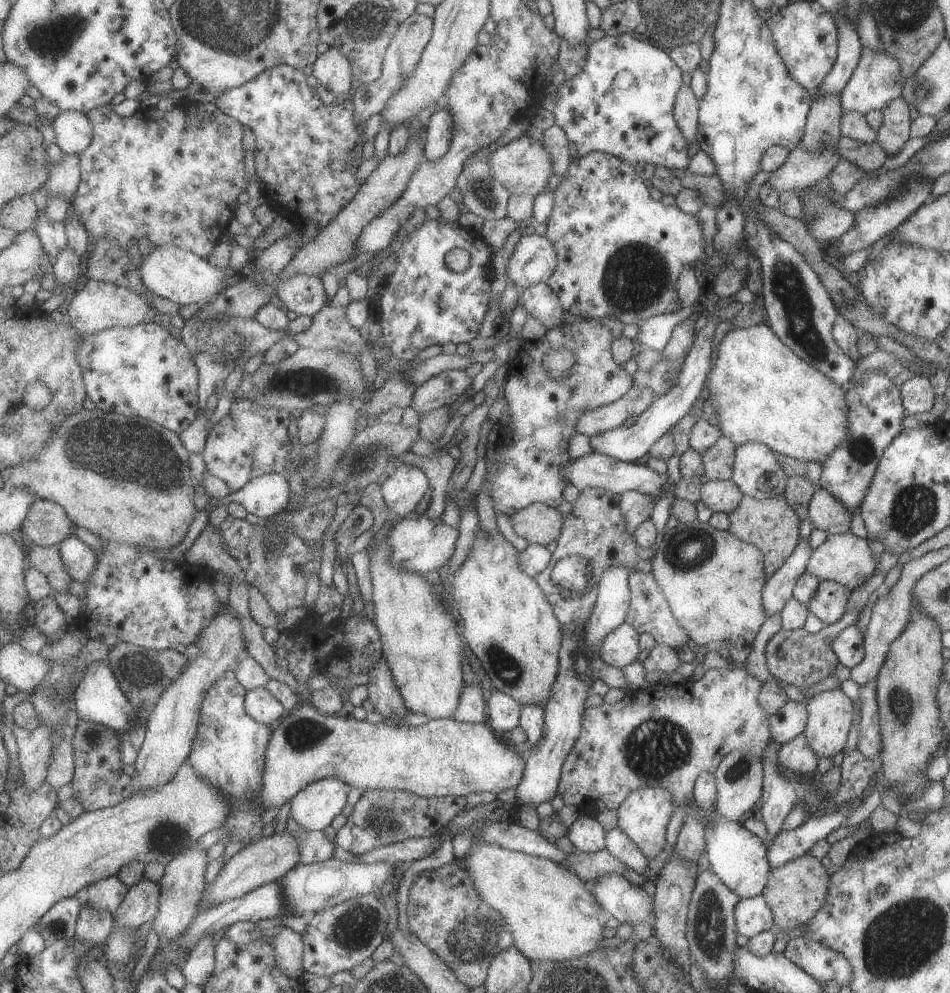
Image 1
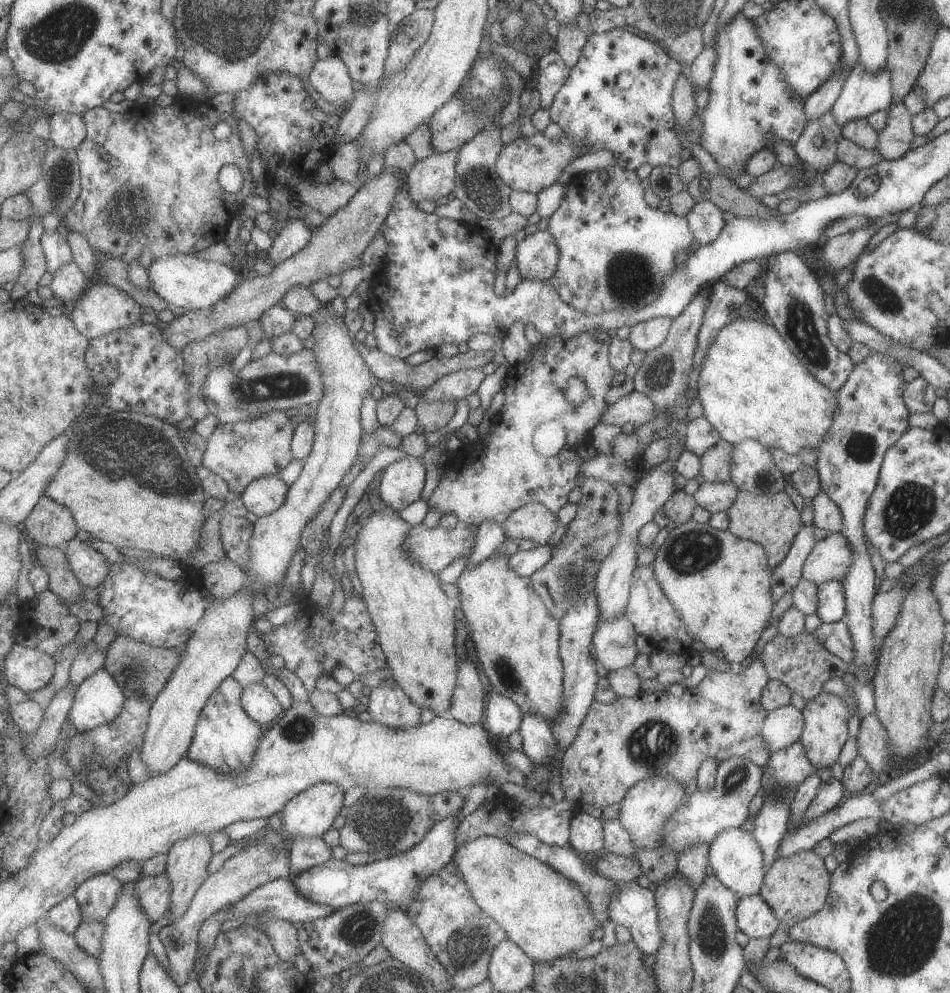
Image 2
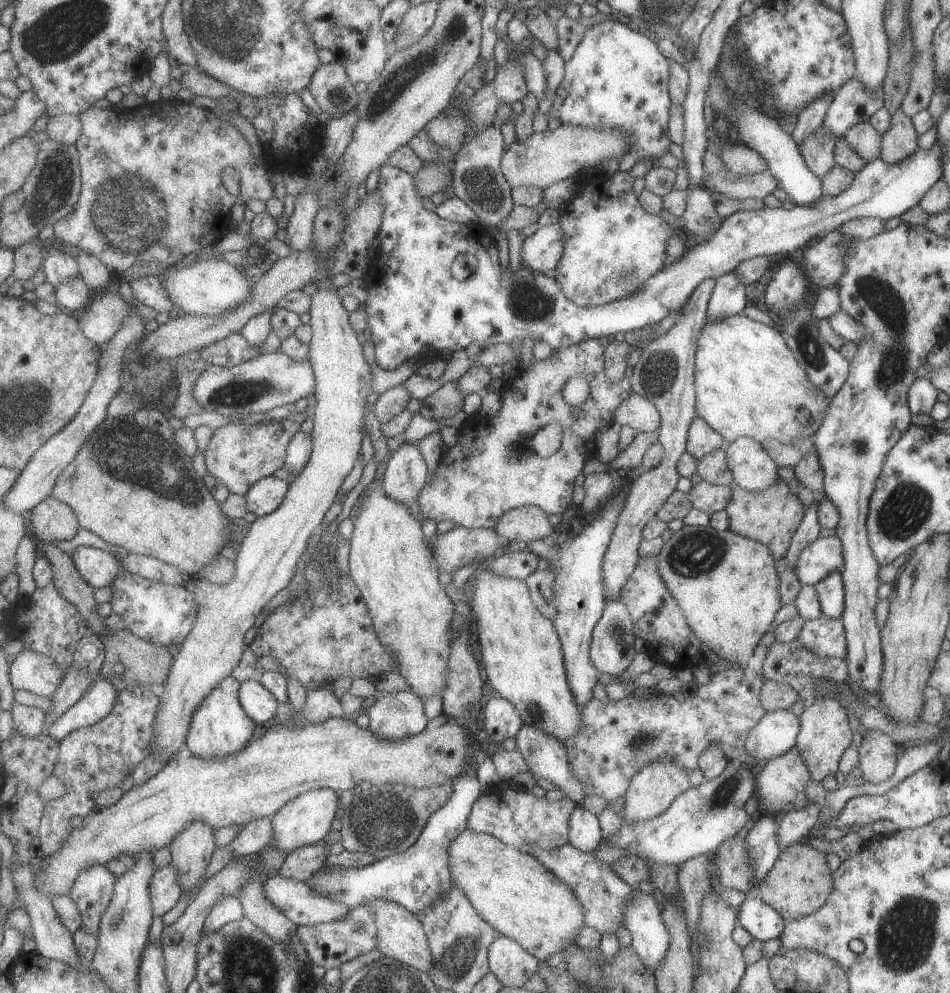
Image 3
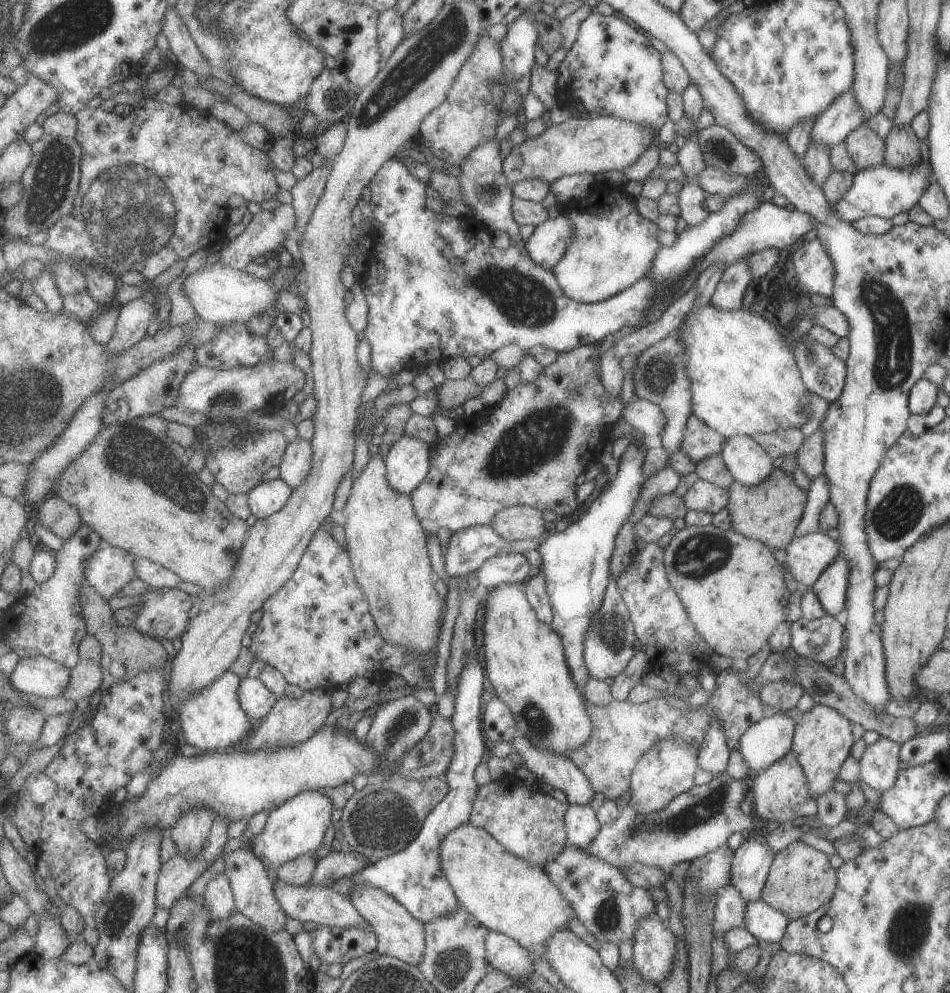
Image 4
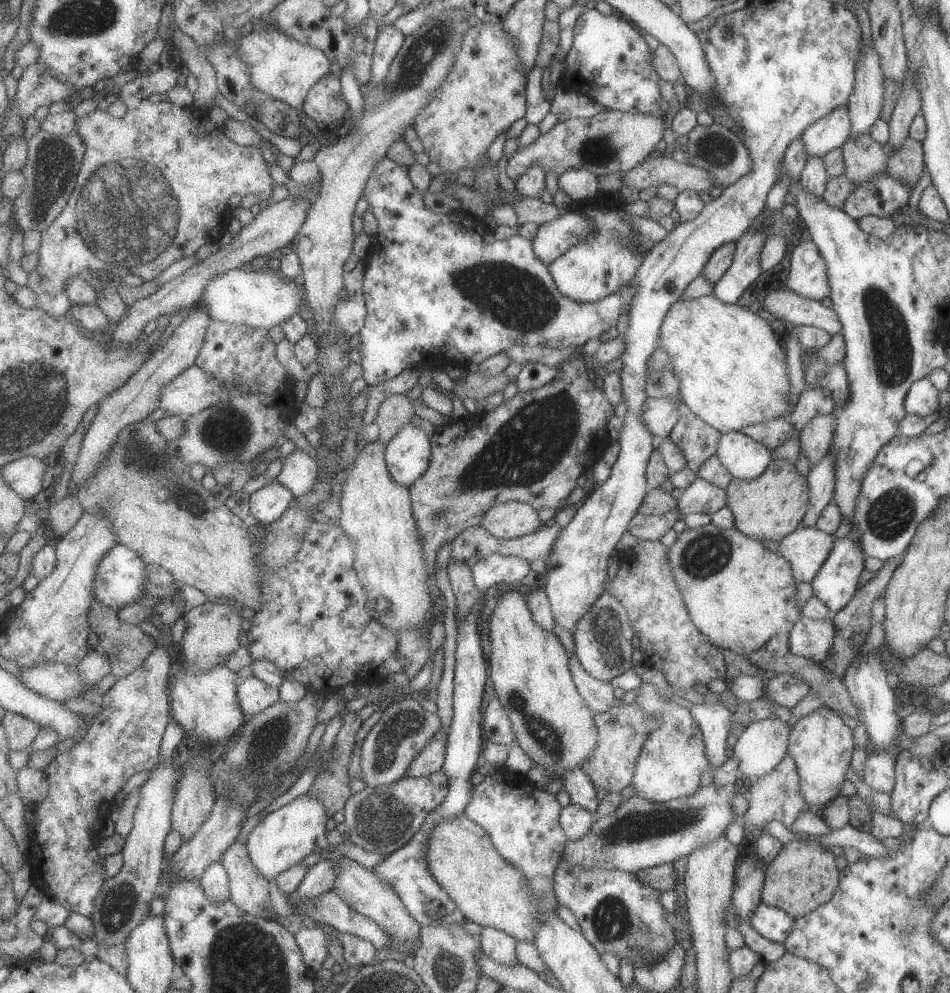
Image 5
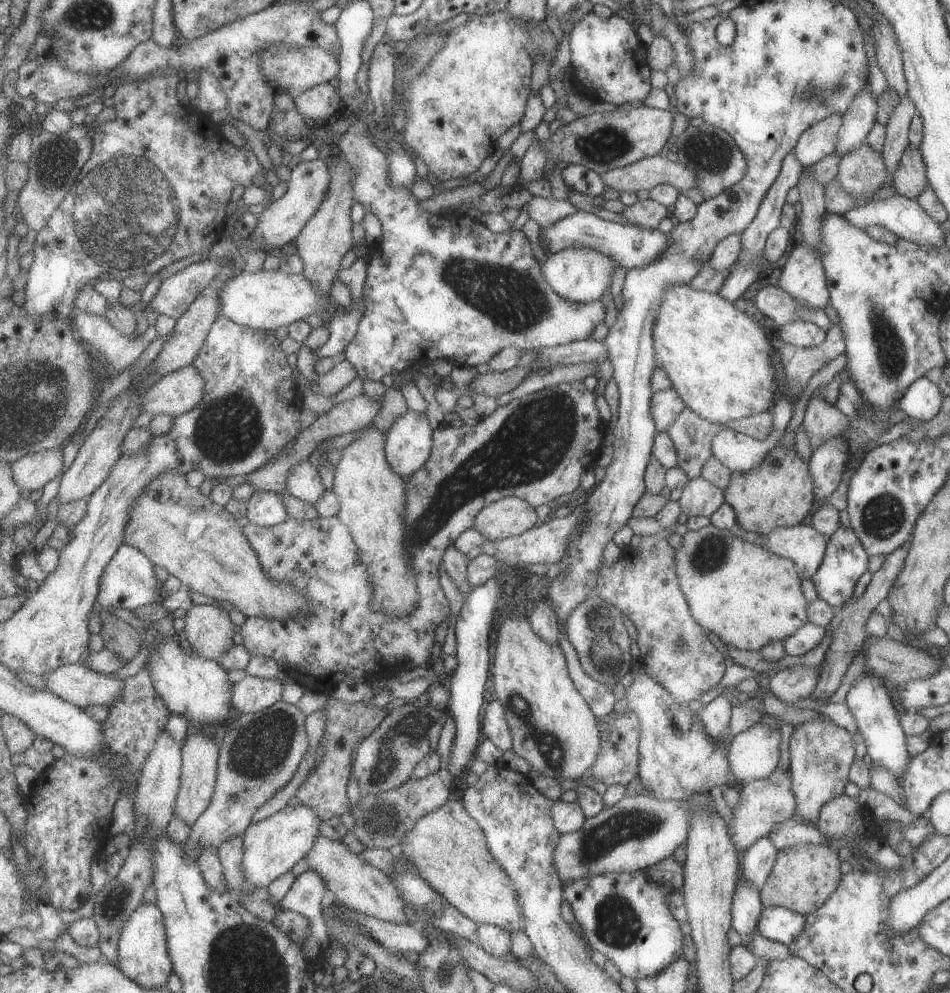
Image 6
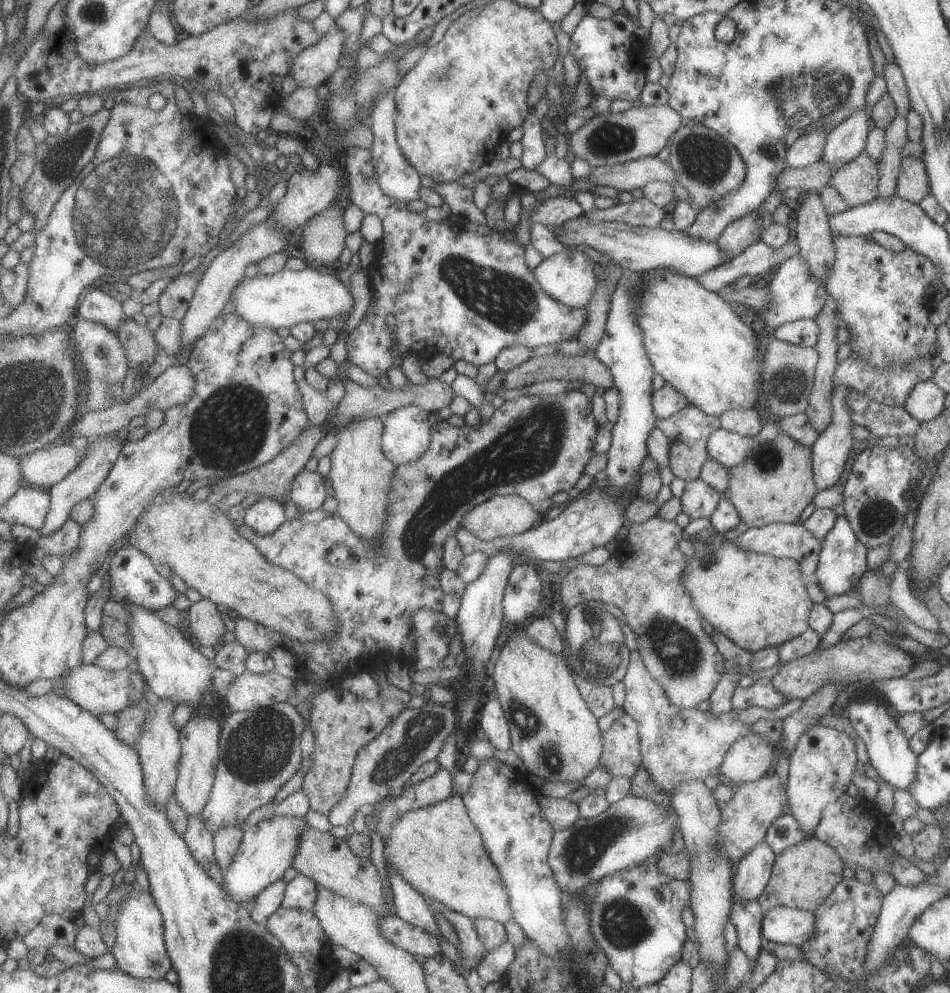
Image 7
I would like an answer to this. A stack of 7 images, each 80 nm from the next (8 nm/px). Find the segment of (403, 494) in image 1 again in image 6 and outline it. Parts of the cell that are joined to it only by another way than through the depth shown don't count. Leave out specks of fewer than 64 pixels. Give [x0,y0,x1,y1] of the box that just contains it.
[386,410,434,478]

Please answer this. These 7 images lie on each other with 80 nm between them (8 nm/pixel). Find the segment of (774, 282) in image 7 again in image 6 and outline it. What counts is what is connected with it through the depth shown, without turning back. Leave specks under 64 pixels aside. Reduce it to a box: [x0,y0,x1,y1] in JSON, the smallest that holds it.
[777,241,830,309]

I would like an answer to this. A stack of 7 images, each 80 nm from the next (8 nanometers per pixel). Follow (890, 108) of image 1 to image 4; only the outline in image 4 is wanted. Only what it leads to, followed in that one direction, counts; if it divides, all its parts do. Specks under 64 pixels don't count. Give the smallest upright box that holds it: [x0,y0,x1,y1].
[884,124,920,168]

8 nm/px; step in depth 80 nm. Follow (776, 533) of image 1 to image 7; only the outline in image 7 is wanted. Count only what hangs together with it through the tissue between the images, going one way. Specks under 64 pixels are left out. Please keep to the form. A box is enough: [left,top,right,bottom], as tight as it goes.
[722,432,816,528]

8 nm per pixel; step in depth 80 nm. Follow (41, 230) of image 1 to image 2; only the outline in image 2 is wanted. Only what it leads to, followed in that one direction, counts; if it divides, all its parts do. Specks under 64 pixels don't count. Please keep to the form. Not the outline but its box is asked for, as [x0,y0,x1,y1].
[39,223,74,276]

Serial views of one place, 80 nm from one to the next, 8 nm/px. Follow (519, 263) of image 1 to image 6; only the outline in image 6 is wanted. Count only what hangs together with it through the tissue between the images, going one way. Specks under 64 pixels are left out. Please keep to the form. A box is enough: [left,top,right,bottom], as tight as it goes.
[538,211,668,270]

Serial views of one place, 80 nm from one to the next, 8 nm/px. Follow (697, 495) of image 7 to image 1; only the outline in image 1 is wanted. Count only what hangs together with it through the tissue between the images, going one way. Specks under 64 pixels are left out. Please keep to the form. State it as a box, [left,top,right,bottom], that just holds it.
[699,481,741,514]

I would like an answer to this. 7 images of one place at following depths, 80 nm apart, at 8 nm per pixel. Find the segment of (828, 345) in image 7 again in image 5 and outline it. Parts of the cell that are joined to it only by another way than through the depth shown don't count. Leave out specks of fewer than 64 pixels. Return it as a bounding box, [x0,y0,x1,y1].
[798,412,834,466]

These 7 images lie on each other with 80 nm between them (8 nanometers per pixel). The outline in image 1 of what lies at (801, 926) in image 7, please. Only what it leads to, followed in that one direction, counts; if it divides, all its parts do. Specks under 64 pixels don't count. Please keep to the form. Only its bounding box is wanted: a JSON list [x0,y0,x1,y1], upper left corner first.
[734,895,774,939]

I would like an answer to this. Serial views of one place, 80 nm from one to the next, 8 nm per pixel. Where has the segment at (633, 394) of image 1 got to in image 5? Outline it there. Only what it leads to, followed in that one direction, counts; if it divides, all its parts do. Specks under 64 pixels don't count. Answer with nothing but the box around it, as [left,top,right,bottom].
[640,397,683,439]

